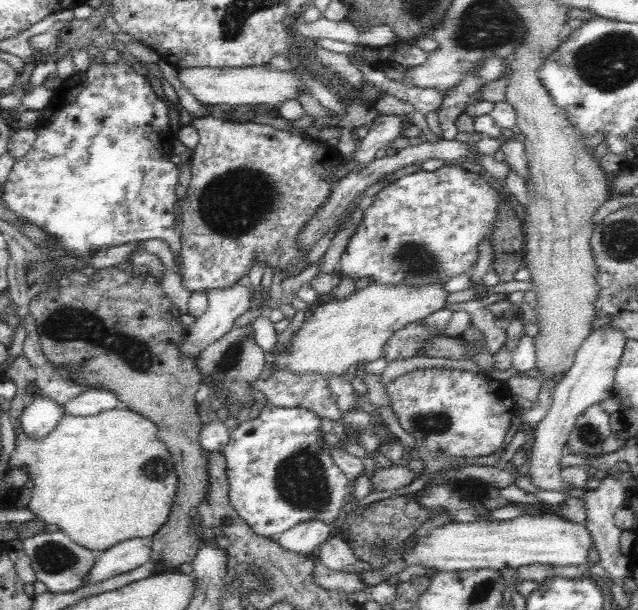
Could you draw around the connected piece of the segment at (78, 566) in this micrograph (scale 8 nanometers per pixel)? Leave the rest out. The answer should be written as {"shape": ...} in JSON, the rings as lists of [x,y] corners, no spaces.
{"shape":[[[62,530],[44,532],[23,541],[23,550],[31,559],[36,580],[45,583],[48,593],[75,592],[88,575],[97,554],[74,543]]]}

